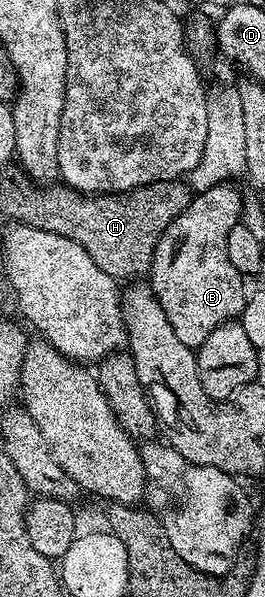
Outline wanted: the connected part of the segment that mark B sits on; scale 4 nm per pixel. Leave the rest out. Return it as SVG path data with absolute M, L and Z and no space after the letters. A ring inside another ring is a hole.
M230 182L214 185L191 199L188 210L176 217L168 230L164 230L148 273L149 286L160 302L176 338L180 338L184 346L195 350L202 345L204 338L208 338L208 334L212 334L212 330L216 330L216 326L229 324L235 318L241 317L242 308L246 305L248 288L242 285L243 273L238 272L232 262L228 262L226 249L228 230L232 230L232 226L241 221L244 201L243 194L238 193L232 185L234 184Z

